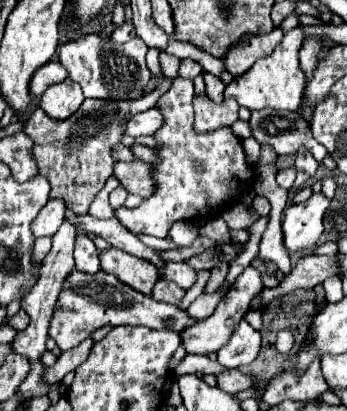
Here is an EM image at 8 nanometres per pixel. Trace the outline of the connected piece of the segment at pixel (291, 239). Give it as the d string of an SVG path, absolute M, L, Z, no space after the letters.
M312 193L310 199L292 205L284 213L282 229L284 243L292 251L312 249L322 233L322 217L330 207L330 199L324 193Z

